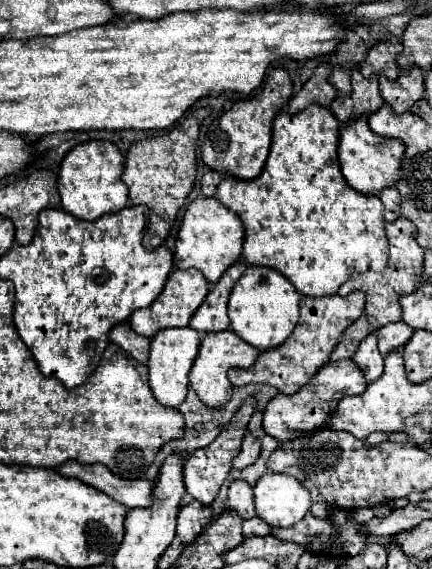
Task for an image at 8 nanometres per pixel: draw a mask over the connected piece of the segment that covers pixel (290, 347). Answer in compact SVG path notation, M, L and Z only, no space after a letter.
M352 291L346 297L330 295L330 297L302 297L300 299L300 323L292 331L292 335L276 349L262 351L256 359L256 363L248 369L230 369L228 377L230 383L236 387L248 385L248 383L268 383L276 387L280 393L292 395L302 385L308 383L308 379L316 373L316 369L322 367L330 359L330 353L334 345L340 341L342 331L354 323L364 311L364 295L360 291Z

